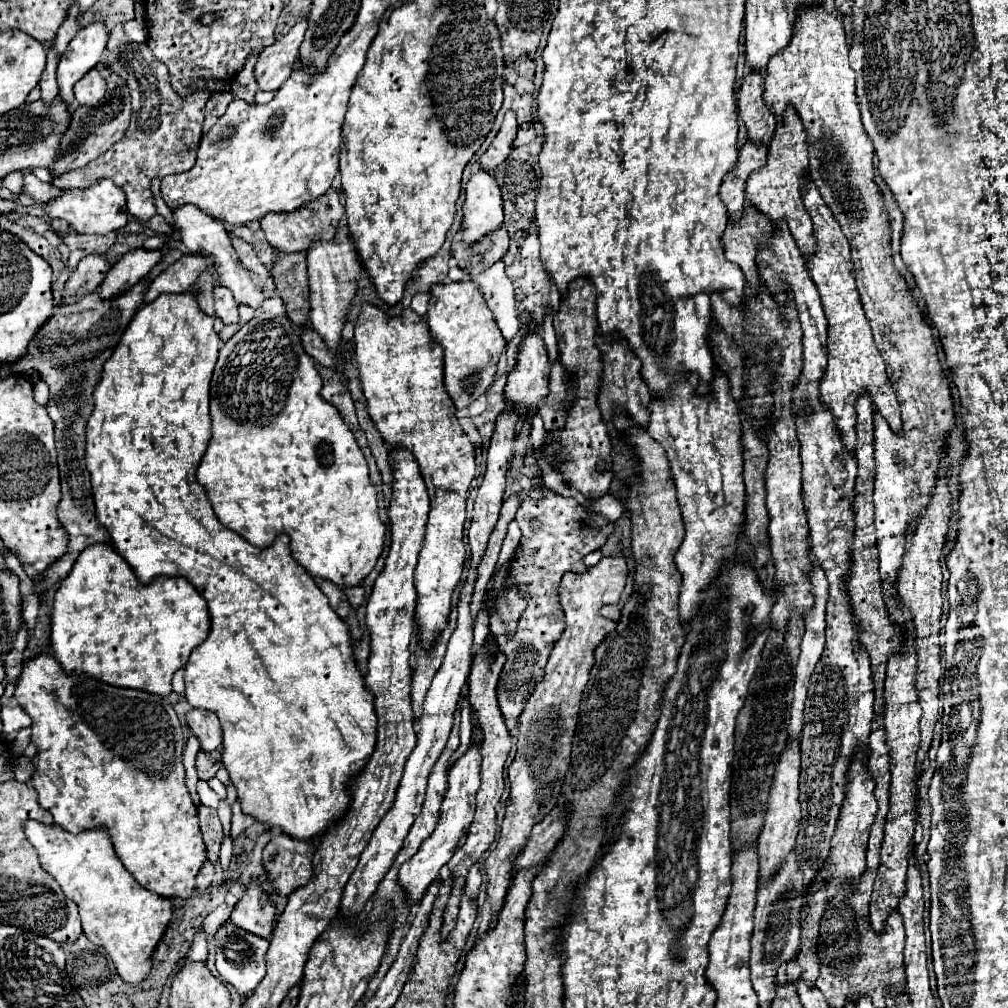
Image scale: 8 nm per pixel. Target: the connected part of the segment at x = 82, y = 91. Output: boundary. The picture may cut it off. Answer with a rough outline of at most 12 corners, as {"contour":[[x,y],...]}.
{"contour":[[98,69],[88,71],[76,85],[78,105],[96,107],[106,93]]}

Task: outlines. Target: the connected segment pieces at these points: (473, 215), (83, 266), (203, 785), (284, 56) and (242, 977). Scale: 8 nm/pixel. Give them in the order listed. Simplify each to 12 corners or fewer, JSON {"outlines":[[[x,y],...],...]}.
{"outlines":[[[478,167],[466,185],[462,239],[498,229],[496,177]],[[102,253],[82,257],[66,281],[64,303],[96,291],[112,267]],[[198,781],[202,805],[218,807],[218,795],[206,781]],[[304,15],[260,53],[260,89],[276,91],[290,77],[306,29]],[[224,921],[216,969],[242,997],[266,973],[268,939]]]}

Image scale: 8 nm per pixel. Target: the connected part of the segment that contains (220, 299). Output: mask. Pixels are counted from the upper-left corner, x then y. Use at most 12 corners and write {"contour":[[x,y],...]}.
{"contour":[[216,285],[216,315],[228,325],[238,321],[230,289]]}

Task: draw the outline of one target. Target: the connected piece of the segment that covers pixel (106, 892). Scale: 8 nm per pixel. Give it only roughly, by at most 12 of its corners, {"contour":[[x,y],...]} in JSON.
{"contour":[[26,821],[84,935],[138,985],[172,917],[110,831]]}

